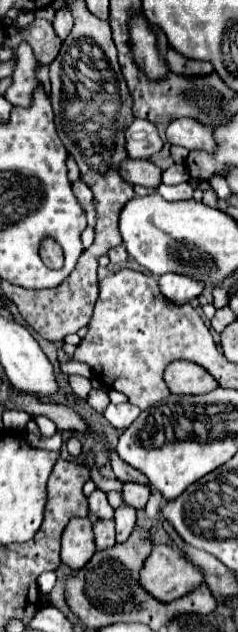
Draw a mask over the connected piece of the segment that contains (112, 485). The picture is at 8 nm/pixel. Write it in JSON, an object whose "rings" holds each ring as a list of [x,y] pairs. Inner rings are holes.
{"rings":[[[91,468],[91,478],[93,478],[93,482],[97,484],[97,488],[101,488],[101,490],[105,490],[105,492],[119,492],[121,493],[123,488],[123,482],[119,482],[117,479],[107,479],[103,478],[95,468]]]}

